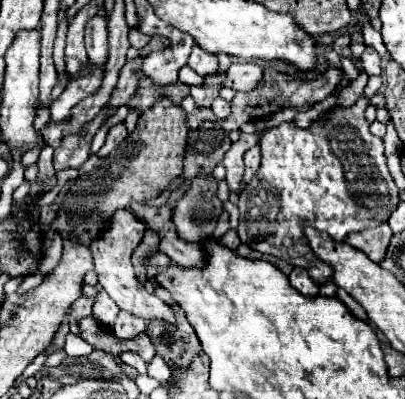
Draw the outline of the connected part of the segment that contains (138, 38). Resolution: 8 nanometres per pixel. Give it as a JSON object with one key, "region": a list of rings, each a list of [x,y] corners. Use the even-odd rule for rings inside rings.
{"region":[[[132,28],[129,31],[128,39],[132,47],[140,50],[149,43],[149,41],[151,40],[151,36],[141,33],[136,28]]]}

